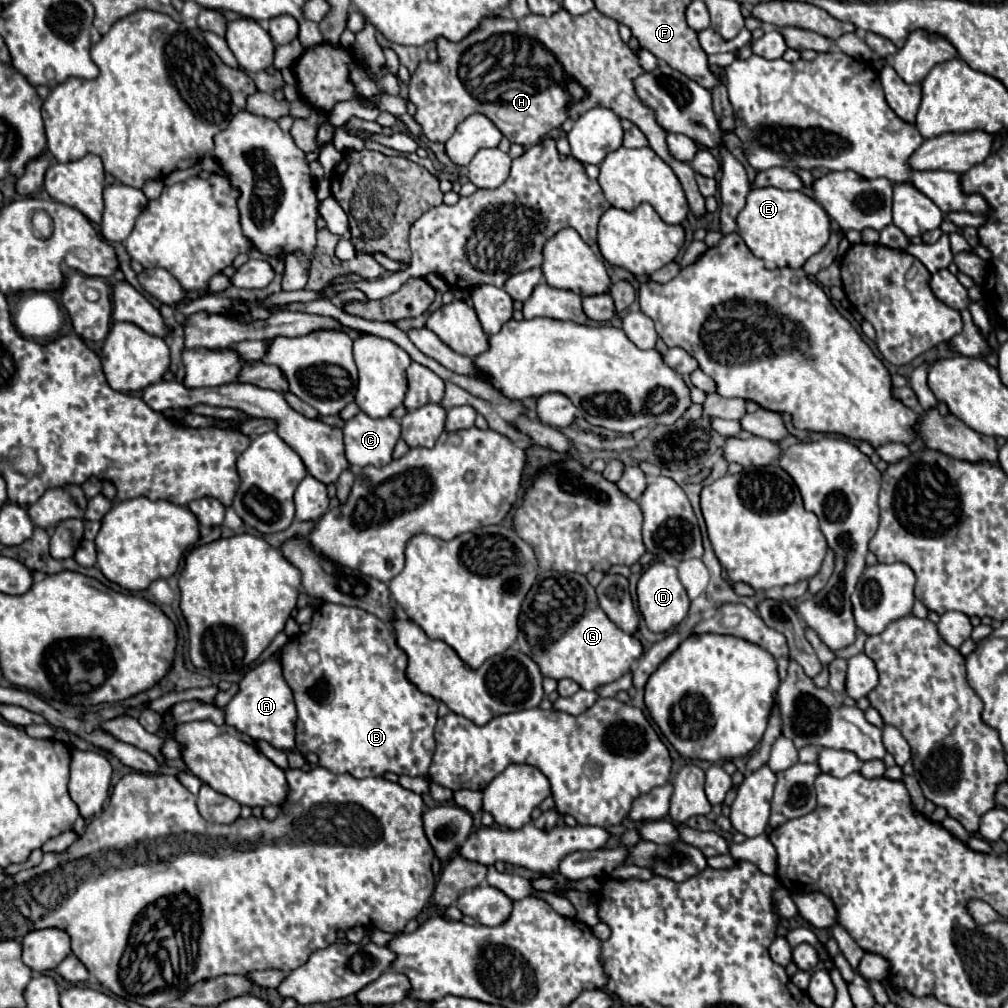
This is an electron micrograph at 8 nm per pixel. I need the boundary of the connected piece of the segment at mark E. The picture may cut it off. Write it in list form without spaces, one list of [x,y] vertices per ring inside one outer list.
[[[775,187],[751,189],[747,203],[737,215],[737,233],[747,247],[765,261],[767,269],[803,267],[809,257],[819,253],[831,235],[831,219],[825,209],[803,191],[783,191]]]

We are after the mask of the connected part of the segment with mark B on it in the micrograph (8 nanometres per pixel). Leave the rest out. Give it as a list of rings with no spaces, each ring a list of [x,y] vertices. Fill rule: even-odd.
[[[323,603],[313,619],[311,619],[311,629],[307,633],[301,633],[293,639],[287,641],[287,645],[283,647],[283,675],[287,685],[291,687],[293,695],[295,695],[295,705],[297,705],[297,749],[305,755],[309,751],[319,755],[319,765],[327,767],[331,773],[343,775],[343,773],[351,773],[353,777],[373,777],[373,775],[383,775],[387,771],[397,773],[397,775],[409,775],[409,777],[429,777],[429,765],[435,753],[435,739],[433,739],[433,731],[435,731],[435,723],[437,723],[437,701],[425,693],[421,693],[415,685],[411,685],[405,677],[405,667],[407,667],[407,657],[405,653],[397,647],[395,643],[395,635],[391,631],[391,627],[377,619],[375,615],[357,609],[357,607],[345,607],[345,605],[335,605],[335,603]],[[309,651],[317,651],[319,653],[319,663],[317,665],[309,665],[307,663],[307,653]]]

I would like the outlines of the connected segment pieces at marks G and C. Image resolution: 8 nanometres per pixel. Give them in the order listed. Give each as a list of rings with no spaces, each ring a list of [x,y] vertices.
[[[539,571],[519,613],[519,649],[529,655],[545,677],[555,681],[573,679],[583,689],[595,691],[601,685],[621,679],[641,657],[641,643],[615,629],[599,609],[595,589],[585,575]]]
[[[359,413],[345,423],[343,435],[345,435],[345,457],[351,465],[355,465],[355,467],[357,465],[359,467],[367,467],[367,465],[383,467],[383,465],[393,461],[393,449],[401,437],[401,425],[393,417],[373,419],[365,413]]]

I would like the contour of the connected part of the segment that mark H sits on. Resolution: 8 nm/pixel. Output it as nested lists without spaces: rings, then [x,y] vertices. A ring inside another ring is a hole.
[[[559,9],[557,13],[553,13],[551,17],[543,17],[543,15],[527,15],[519,21],[515,19],[507,19],[507,17],[497,17],[497,19],[487,19],[483,21],[483,25],[471,33],[469,37],[465,37],[459,43],[451,43],[443,37],[437,39],[437,61],[421,61],[415,69],[415,73],[411,75],[411,83],[409,83],[409,101],[417,107],[415,119],[417,123],[423,127],[425,137],[429,141],[437,141],[437,143],[445,143],[457,129],[459,123],[463,123],[467,117],[471,117],[473,113],[481,113],[485,117],[489,117],[489,121],[511,141],[523,147],[533,147],[537,143],[541,143],[553,129],[559,129],[559,125],[567,119],[577,119],[583,113],[587,113],[593,107],[607,107],[611,109],[619,119],[629,119],[631,123],[635,123],[643,135],[649,141],[649,147],[675,171],[677,179],[681,181],[689,207],[695,215],[705,215],[705,199],[697,189],[697,181],[695,181],[695,171],[689,163],[677,161],[669,149],[667,149],[667,131],[657,123],[655,119],[655,111],[651,107],[647,107],[641,97],[635,91],[635,79],[639,75],[643,75],[643,67],[639,65],[637,55],[631,51],[631,47],[619,37],[619,23],[607,15],[603,15],[597,9],[591,9],[585,15],[571,15],[565,9]],[[489,41],[489,49],[497,49],[497,51],[489,51],[485,53],[485,61],[487,65],[481,67],[481,75],[471,75],[477,71],[477,67],[469,67],[469,65],[461,65],[461,59],[465,55],[467,49],[479,45],[479,43],[487,43]],[[509,49],[513,53],[513,61],[503,67],[497,61],[509,55]],[[491,67],[495,67],[497,83],[493,85],[487,83],[487,75],[491,71]],[[493,105],[499,105],[501,111],[493,111]]]

